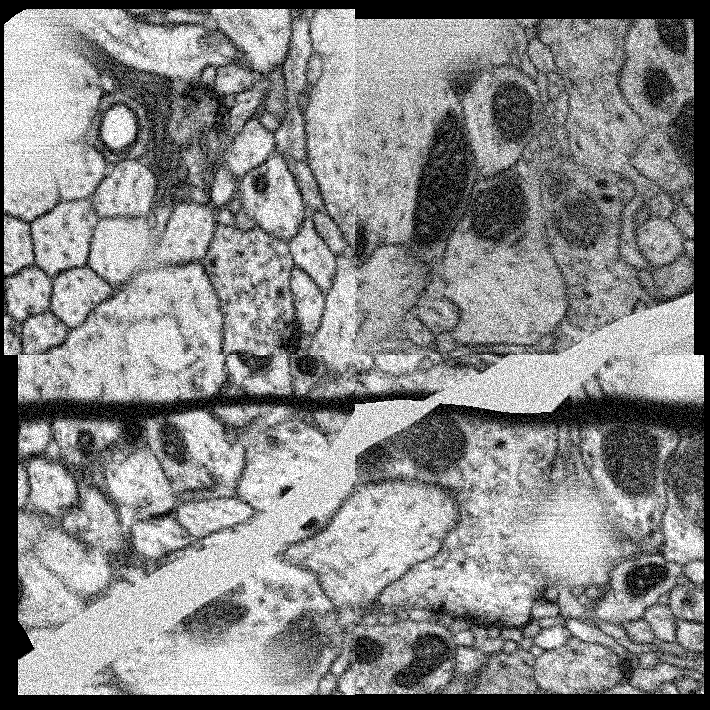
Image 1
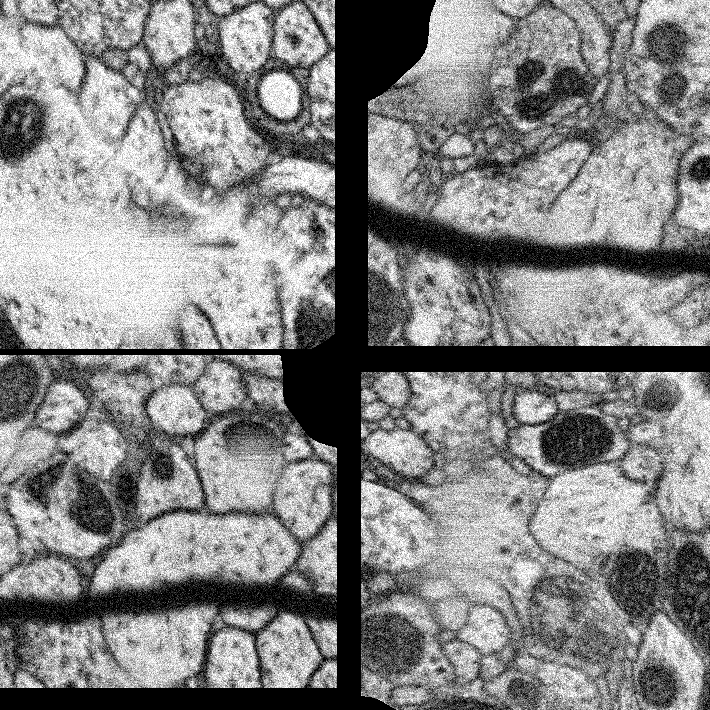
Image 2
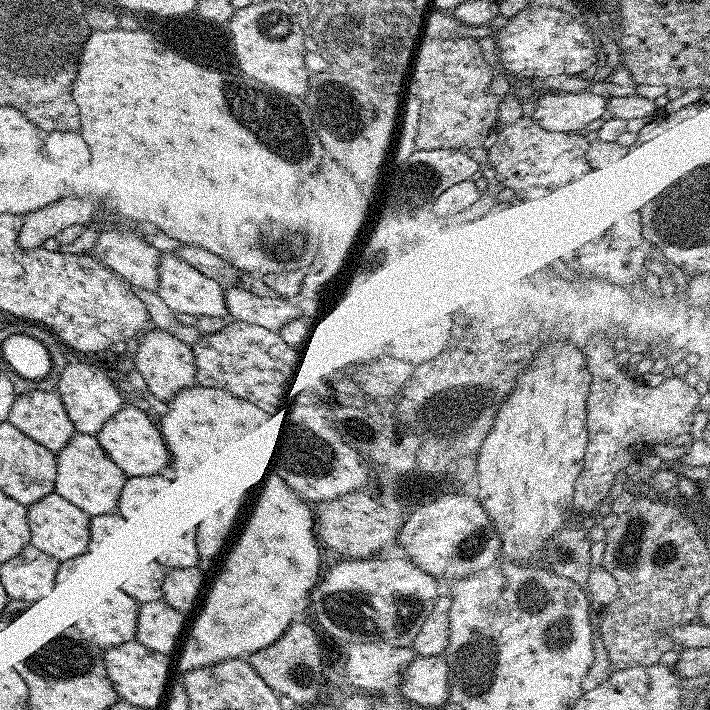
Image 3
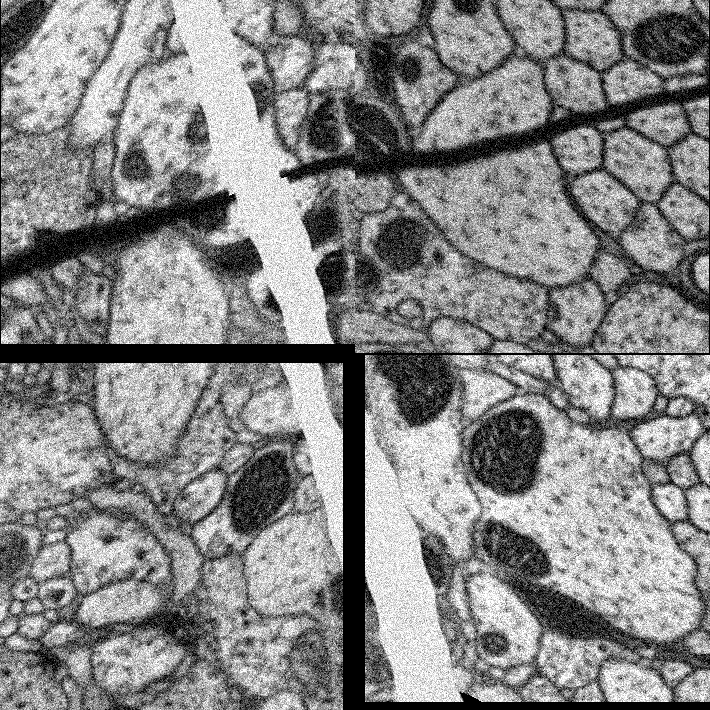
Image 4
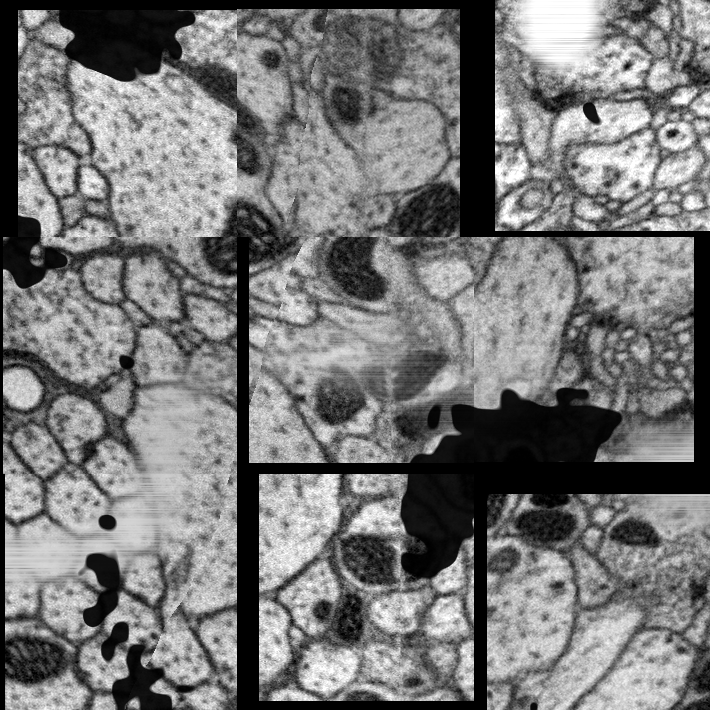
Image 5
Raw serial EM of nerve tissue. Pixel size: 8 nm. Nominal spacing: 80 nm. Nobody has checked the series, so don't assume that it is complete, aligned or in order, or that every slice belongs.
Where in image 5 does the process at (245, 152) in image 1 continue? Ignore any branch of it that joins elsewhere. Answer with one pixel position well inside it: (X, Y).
(102, 276)

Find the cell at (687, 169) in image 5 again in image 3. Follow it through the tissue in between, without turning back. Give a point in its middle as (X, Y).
(607, 156)

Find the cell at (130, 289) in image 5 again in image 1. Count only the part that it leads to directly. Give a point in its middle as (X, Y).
(269, 196)

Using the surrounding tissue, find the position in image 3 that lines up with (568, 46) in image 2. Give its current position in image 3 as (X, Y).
(643, 592)

